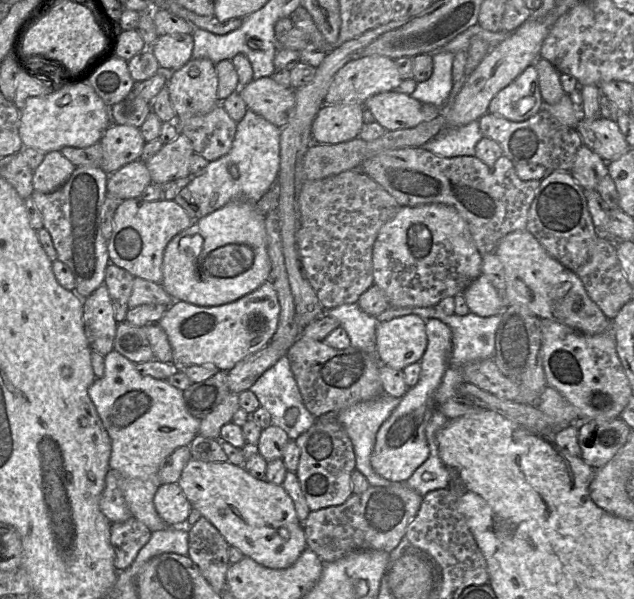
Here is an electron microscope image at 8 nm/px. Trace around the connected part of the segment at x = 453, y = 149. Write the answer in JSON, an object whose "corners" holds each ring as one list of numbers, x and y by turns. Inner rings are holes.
{"corners":[[476,120,465,126,445,127,423,148,445,158,475,156,476,145,483,137,479,120]]}

